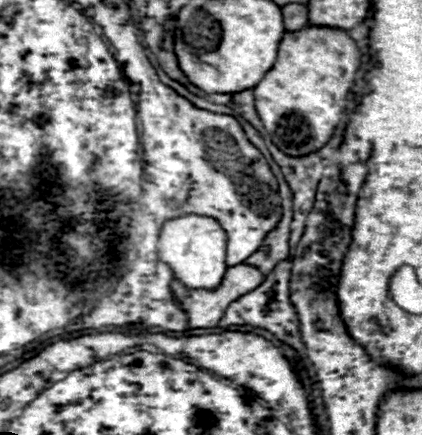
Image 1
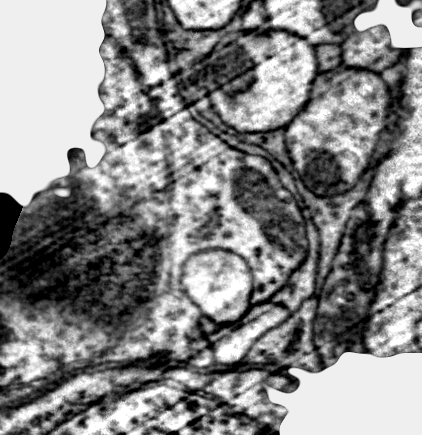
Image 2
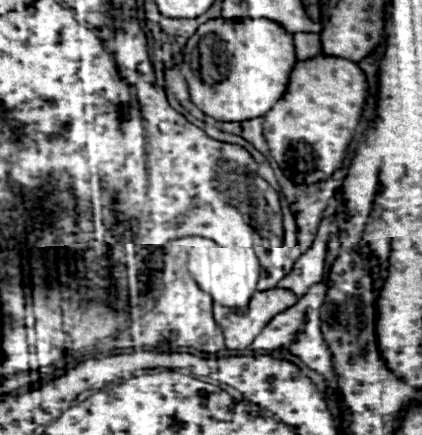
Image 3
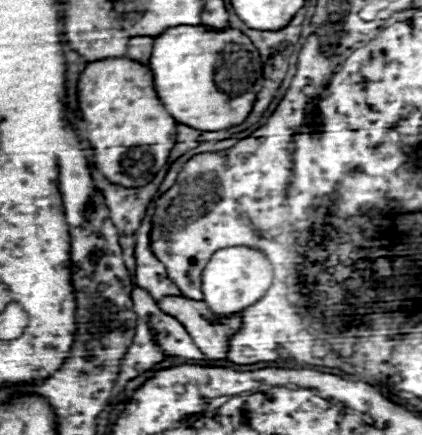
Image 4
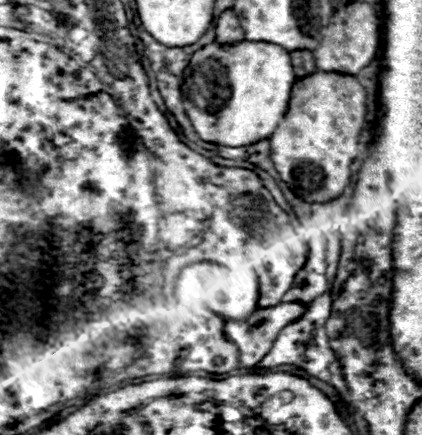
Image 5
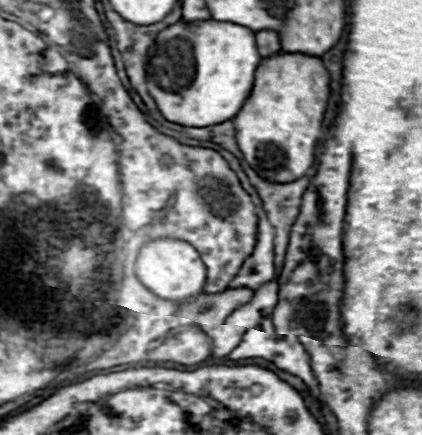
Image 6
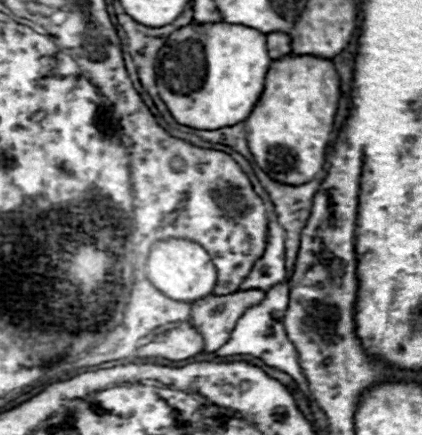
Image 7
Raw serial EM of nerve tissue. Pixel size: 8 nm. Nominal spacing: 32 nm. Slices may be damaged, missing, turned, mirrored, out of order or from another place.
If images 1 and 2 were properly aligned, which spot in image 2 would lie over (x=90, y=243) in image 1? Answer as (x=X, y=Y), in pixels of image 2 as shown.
(x=116, y=277)

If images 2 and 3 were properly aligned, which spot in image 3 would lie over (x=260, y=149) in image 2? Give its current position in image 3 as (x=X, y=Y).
(x=239, y=138)

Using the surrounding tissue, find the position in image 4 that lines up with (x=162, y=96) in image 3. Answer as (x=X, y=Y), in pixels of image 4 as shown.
(x=279, y=110)

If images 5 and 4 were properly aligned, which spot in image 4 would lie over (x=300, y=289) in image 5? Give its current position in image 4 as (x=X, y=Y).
(x=162, y=280)

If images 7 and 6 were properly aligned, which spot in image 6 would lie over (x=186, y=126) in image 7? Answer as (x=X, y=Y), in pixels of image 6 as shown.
(x=175, y=123)

